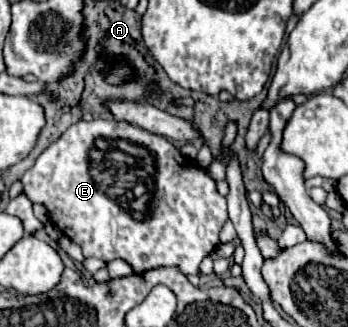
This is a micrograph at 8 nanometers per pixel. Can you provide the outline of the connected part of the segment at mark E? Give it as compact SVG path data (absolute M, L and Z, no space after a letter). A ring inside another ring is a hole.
M79 120L77 124L73 124L69 130L65 130L61 134L61 138L57 138L37 160L35 164L25 172L25 176L21 178L23 186L25 186L25 196L31 202L41 202L47 212L49 212L49 220L73 242L77 242L83 250L85 256L95 256L103 262L113 262L117 258L125 260L135 272L145 272L151 268L159 268L159 266L175 266L181 274L191 276L191 274L199 274L199 264L205 256L209 256L213 252L213 246L219 244L219 232L227 220L227 200L217 192L213 178L207 176L207 172L203 172L199 166L195 166L191 160L183 158L181 152L163 136L151 134L147 130L139 130L137 126L131 126L129 122L119 122L119 120L93 120L93 122L85 122ZM123 254L143 254L143 258L123 258Z

